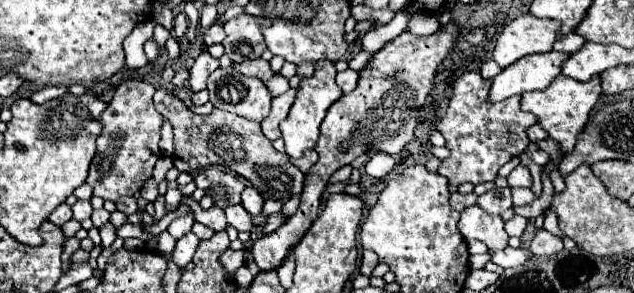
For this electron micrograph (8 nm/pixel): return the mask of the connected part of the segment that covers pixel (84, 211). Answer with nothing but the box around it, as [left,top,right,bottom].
[73,201,91,221]

